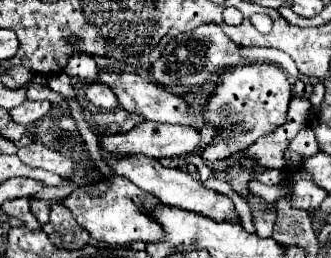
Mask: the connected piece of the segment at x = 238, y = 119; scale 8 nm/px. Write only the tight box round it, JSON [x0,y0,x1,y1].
[204,62,292,162]

